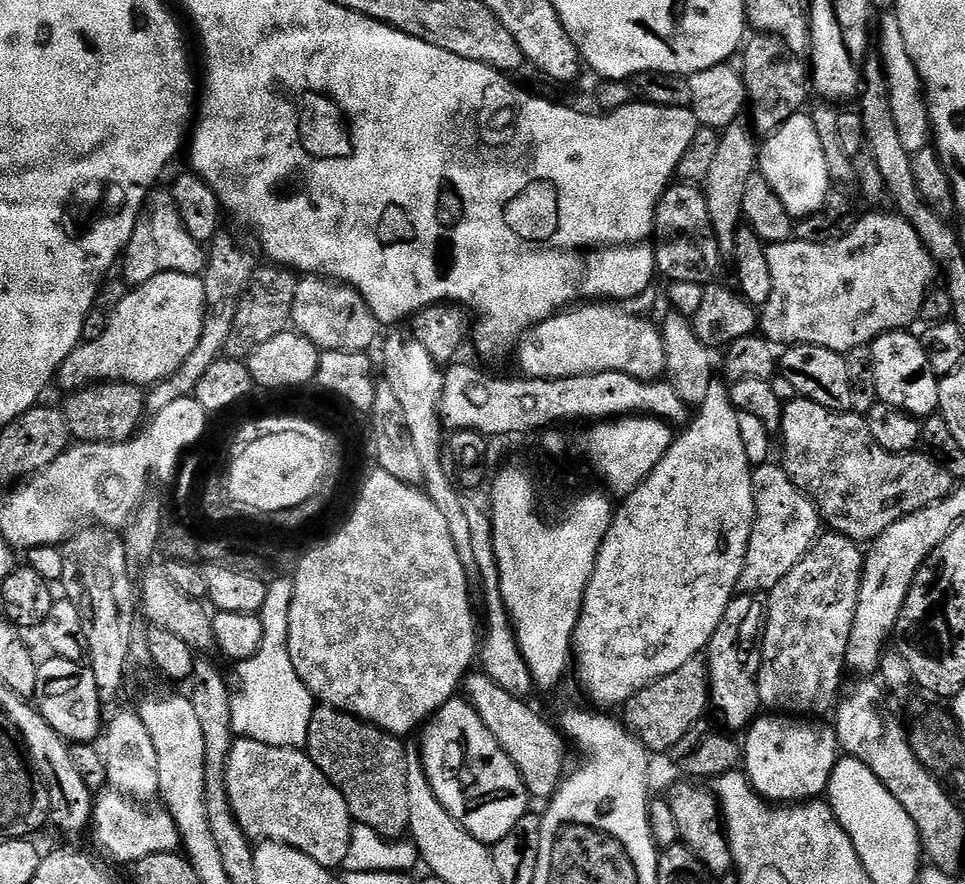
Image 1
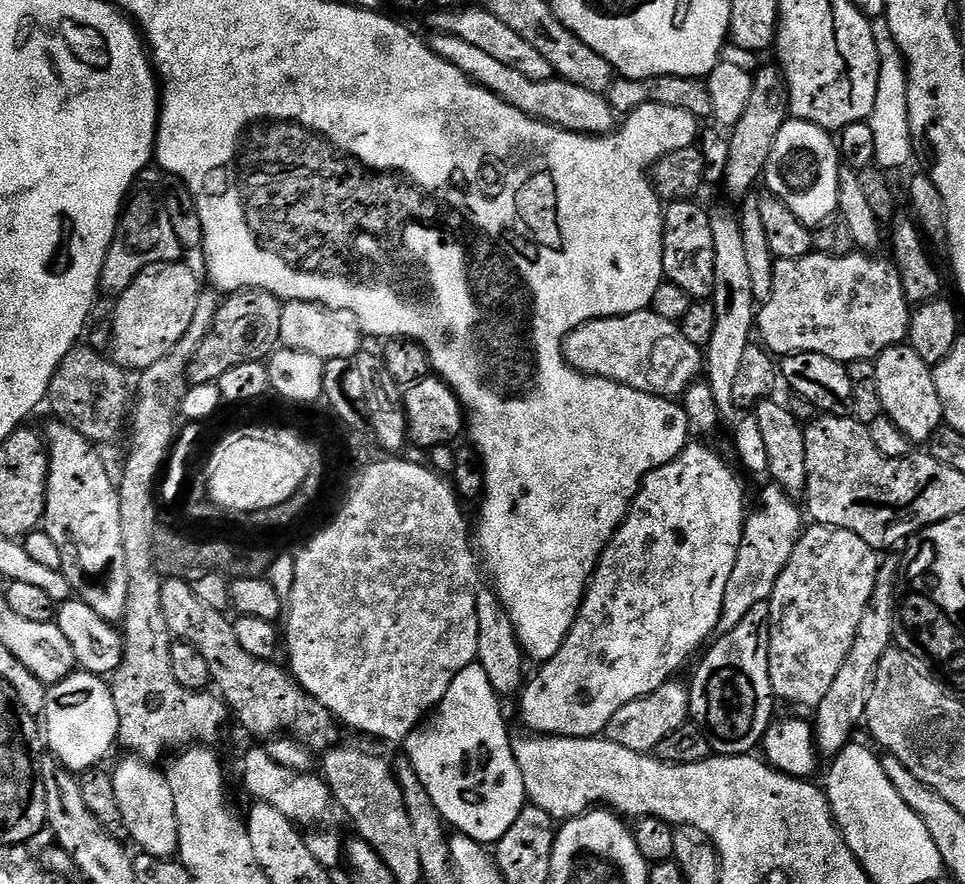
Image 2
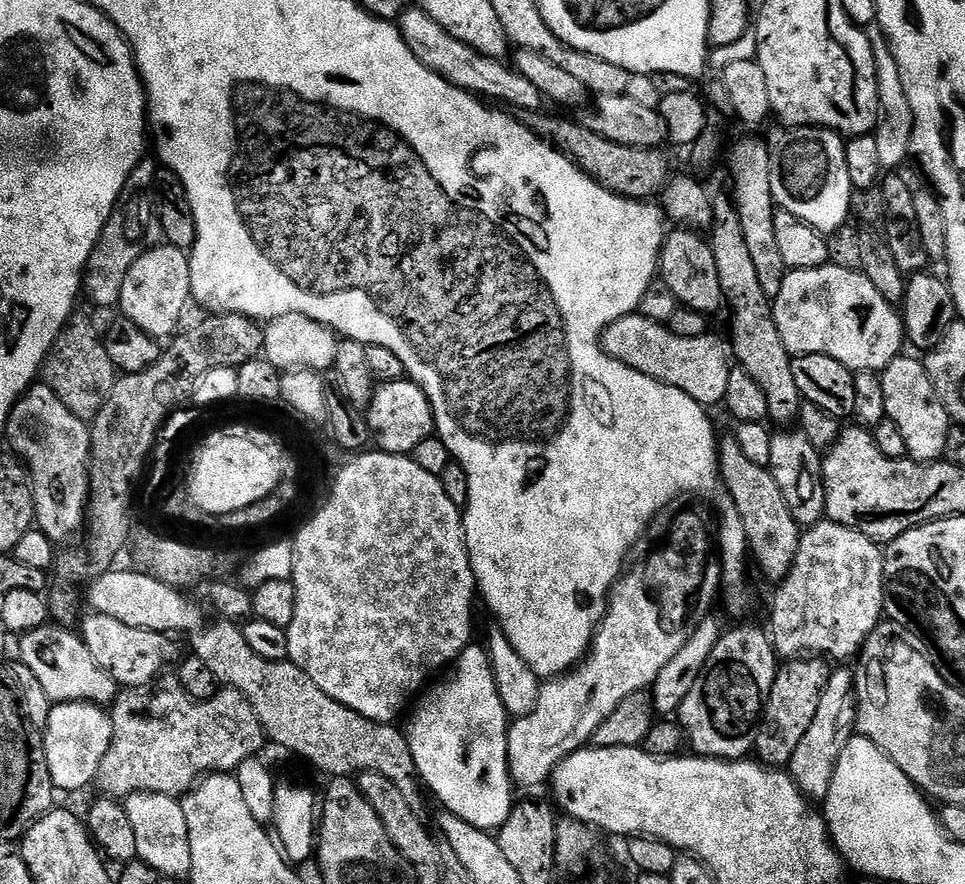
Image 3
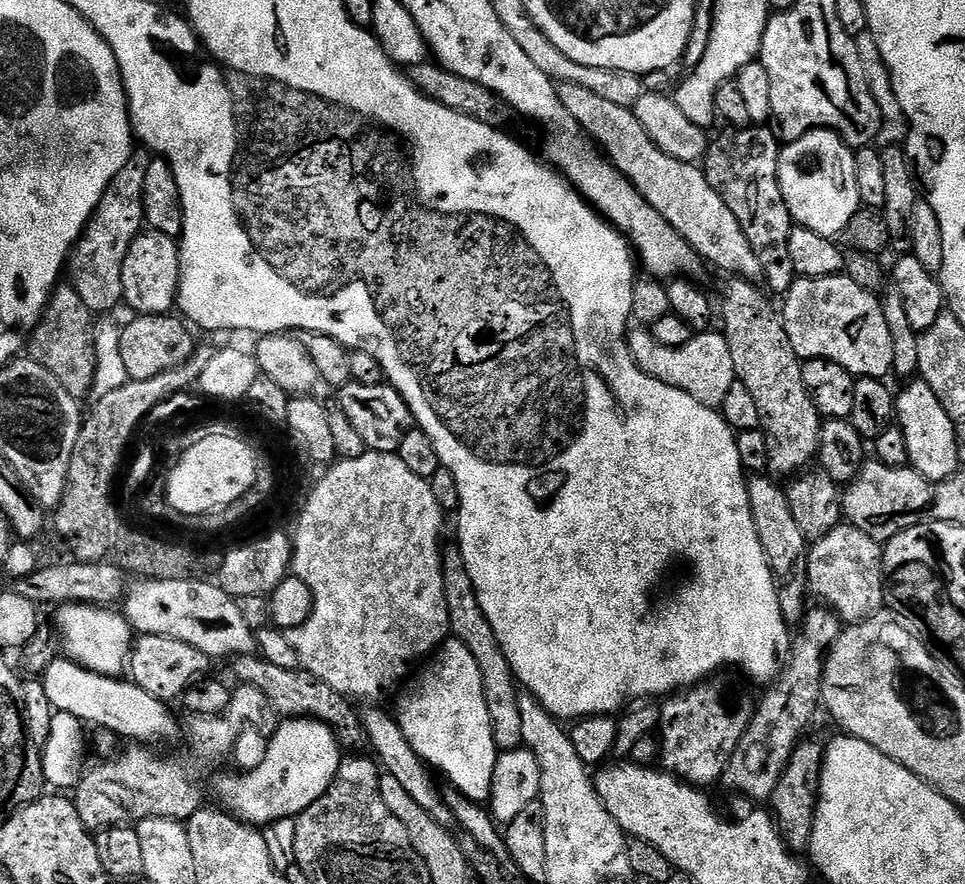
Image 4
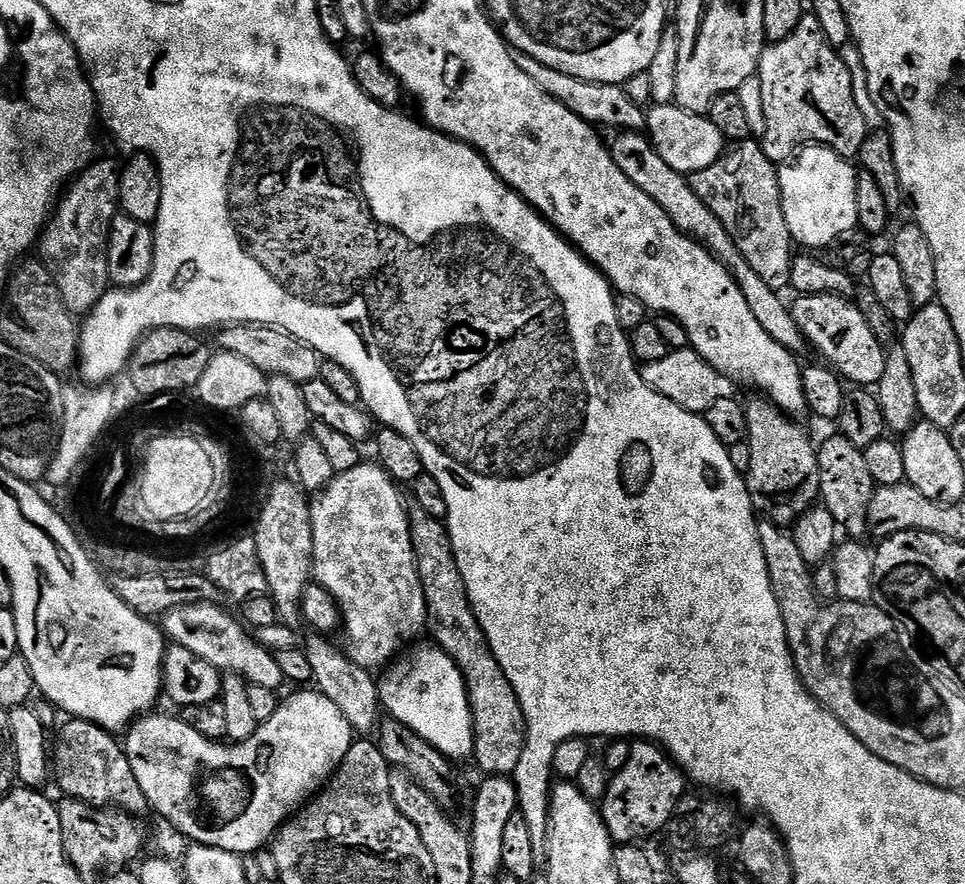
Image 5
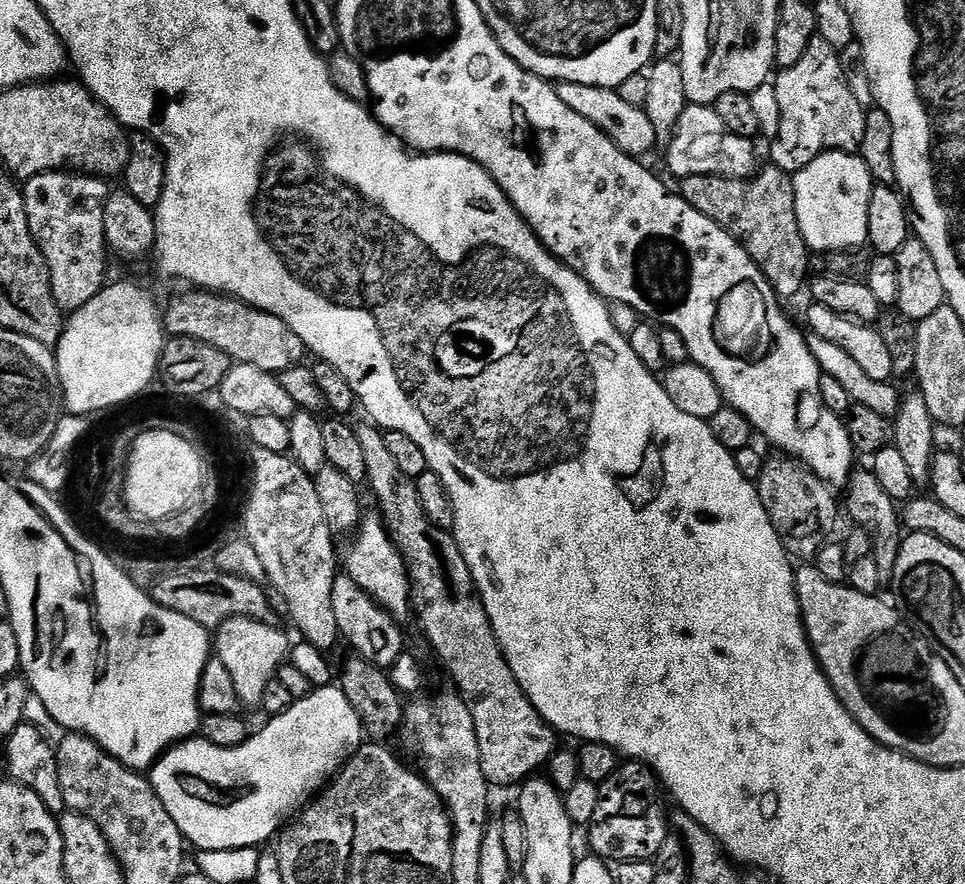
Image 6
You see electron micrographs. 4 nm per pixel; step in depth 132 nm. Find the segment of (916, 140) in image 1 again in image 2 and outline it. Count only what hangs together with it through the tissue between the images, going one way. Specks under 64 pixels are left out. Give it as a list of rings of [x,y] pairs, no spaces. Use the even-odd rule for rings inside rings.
[[[873,19],[872,33],[874,34],[874,42],[878,46],[880,77],[878,78],[876,108],[867,121],[868,125],[874,130],[875,167],[881,170],[889,170],[888,168],[902,167],[911,156],[914,156],[912,127],[910,126],[910,114],[908,113],[908,69],[887,19]]]

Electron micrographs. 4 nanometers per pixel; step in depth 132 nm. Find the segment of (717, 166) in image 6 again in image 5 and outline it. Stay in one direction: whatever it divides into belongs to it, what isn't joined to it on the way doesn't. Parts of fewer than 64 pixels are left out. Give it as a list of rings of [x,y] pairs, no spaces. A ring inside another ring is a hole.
[[[675,102],[657,103],[647,109],[646,132],[668,165],[685,174],[714,166],[726,151],[724,136],[714,121],[707,120],[700,112],[689,112]]]

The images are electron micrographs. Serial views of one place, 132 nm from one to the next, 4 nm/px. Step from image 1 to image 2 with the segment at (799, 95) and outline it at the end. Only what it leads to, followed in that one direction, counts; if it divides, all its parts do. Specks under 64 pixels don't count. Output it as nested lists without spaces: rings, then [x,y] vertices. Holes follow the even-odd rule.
[[[779,67],[755,69],[750,90],[750,102],[746,102],[746,110],[736,124],[731,125],[729,144],[729,162],[726,163],[723,190],[732,196],[744,196],[757,183],[761,183],[764,167],[768,165],[770,150],[774,150],[774,142],[778,139],[778,130],[790,118],[788,107],[788,84],[784,81],[784,73]]]

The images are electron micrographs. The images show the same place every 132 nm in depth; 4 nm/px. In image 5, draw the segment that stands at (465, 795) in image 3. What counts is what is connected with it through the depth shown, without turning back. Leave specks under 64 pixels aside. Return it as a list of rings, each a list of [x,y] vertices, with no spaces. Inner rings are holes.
[[[416,642],[399,658],[387,665],[386,671],[379,677],[380,702],[383,711],[389,717],[410,726],[412,730],[430,746],[437,748],[441,754],[453,762],[459,762],[473,755],[476,751],[476,718],[473,715],[472,697],[468,693],[468,681],[464,671],[445,648],[435,642]]]

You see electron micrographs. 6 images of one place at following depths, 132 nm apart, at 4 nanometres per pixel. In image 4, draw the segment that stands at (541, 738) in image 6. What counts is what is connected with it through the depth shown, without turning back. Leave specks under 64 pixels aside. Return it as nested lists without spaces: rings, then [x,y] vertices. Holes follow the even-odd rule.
[[[445,547],[442,559],[444,561],[446,606],[450,610],[452,632],[455,639],[461,640],[470,650],[470,654],[474,654],[474,662],[478,662],[478,670],[482,670],[482,682],[486,694],[486,706],[490,710],[494,742],[500,752],[509,752],[524,744],[522,714],[518,710],[516,676],[512,672],[510,662],[506,662],[506,654],[502,654],[502,650],[494,638],[494,630],[490,626],[490,622],[486,622],[486,614],[482,614],[482,606],[478,606],[476,591],[470,582],[470,574],[466,574],[466,562],[462,558],[459,547]]]

